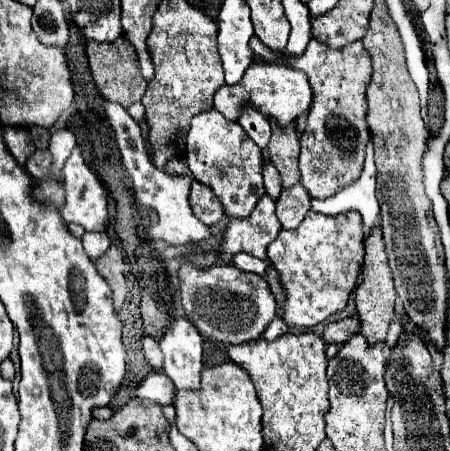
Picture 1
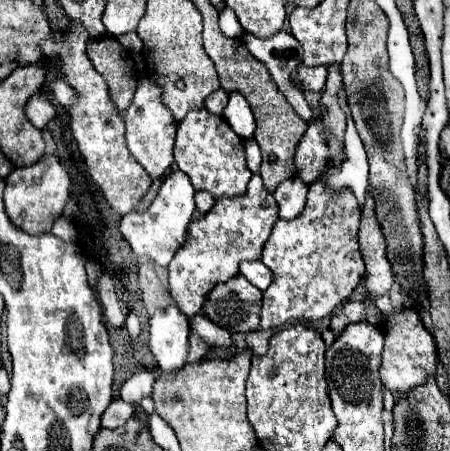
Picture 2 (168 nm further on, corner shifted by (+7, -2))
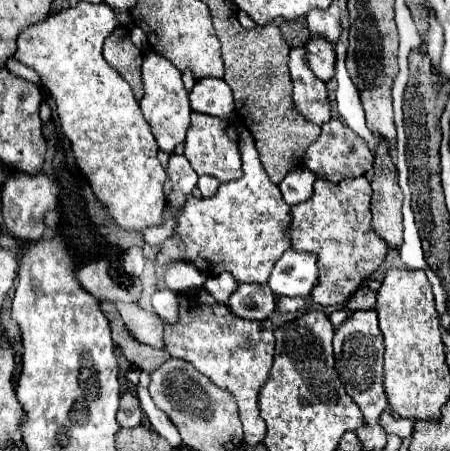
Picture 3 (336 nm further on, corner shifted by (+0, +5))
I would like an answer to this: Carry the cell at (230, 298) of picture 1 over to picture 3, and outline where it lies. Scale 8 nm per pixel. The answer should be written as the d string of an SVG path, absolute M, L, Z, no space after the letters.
M240 283L238 289L230 295L228 307L240 319L262 321L274 311L274 307L276 307L274 299L276 299L276 295L272 293L272 289L268 285Z

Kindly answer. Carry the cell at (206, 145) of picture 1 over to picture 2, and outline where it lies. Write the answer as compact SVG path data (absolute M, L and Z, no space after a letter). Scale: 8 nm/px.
M205 108L189 112L177 126L173 154L179 170L183 170L191 178L195 190L207 190L215 198L237 196L247 190L247 184L251 180L251 170L247 168L245 162L241 138L229 128L223 116L215 116Z

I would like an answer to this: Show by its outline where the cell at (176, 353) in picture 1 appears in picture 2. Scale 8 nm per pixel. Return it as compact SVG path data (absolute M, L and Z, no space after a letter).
M177 306L157 308L149 318L151 352L163 372L175 372L187 364L189 320Z

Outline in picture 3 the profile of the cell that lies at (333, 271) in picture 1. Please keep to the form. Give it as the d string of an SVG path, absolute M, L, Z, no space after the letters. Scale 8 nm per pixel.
M348 177L342 183L316 179L314 195L290 207L292 223L286 229L290 249L298 253L314 253L318 257L318 283L308 297L278 297L280 313L294 313L310 305L330 307L344 303L384 261L388 247L370 225L372 187L366 177Z

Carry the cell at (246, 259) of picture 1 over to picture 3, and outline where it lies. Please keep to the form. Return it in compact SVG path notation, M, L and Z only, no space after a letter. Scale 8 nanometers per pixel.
M286 251L274 265L268 279L268 287L276 295L288 297L308 297L312 285L316 285L316 259L312 253Z

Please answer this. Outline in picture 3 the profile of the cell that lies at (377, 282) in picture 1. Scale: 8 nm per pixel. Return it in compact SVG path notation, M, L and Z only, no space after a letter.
M380 141L374 155L374 169L370 175L374 189L372 197L372 227L394 251L402 245L402 191L396 179L396 167L384 141Z

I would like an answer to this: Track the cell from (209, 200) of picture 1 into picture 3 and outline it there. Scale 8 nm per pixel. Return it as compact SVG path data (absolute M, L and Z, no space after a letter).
M200 177L200 181L198 181L198 189L200 189L202 197L212 197L216 193L218 185L220 183L216 179L212 179L212 177Z

